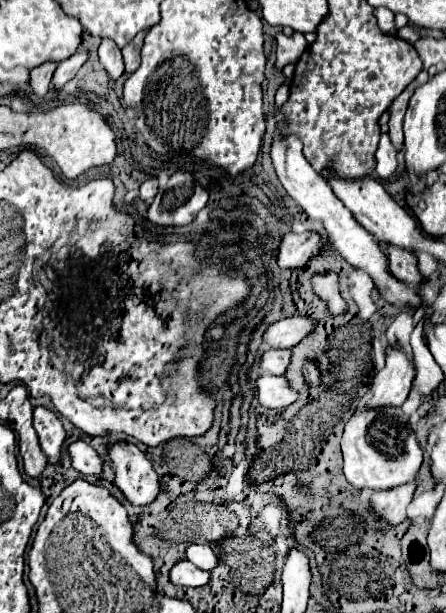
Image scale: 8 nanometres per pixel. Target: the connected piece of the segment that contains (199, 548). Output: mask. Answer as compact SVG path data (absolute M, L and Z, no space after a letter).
M188 545L186 547L186 559L192 561L200 569L214 569L220 563L220 557L212 551L210 545Z

